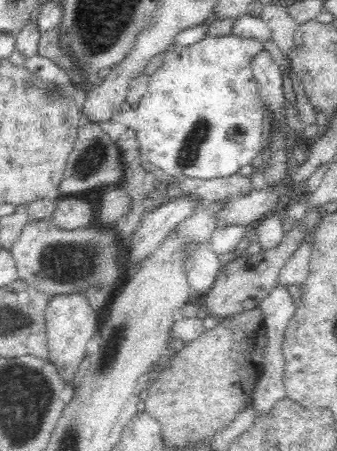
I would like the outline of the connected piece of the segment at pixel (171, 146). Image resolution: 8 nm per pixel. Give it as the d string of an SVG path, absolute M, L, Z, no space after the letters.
M208 35L190 46L172 46L166 51L163 64L149 77L147 93L140 103L123 109L116 121L135 132L140 156L170 176L200 180L234 176L263 153L266 143L268 115L252 69L253 58L261 50L262 41L232 35Z

